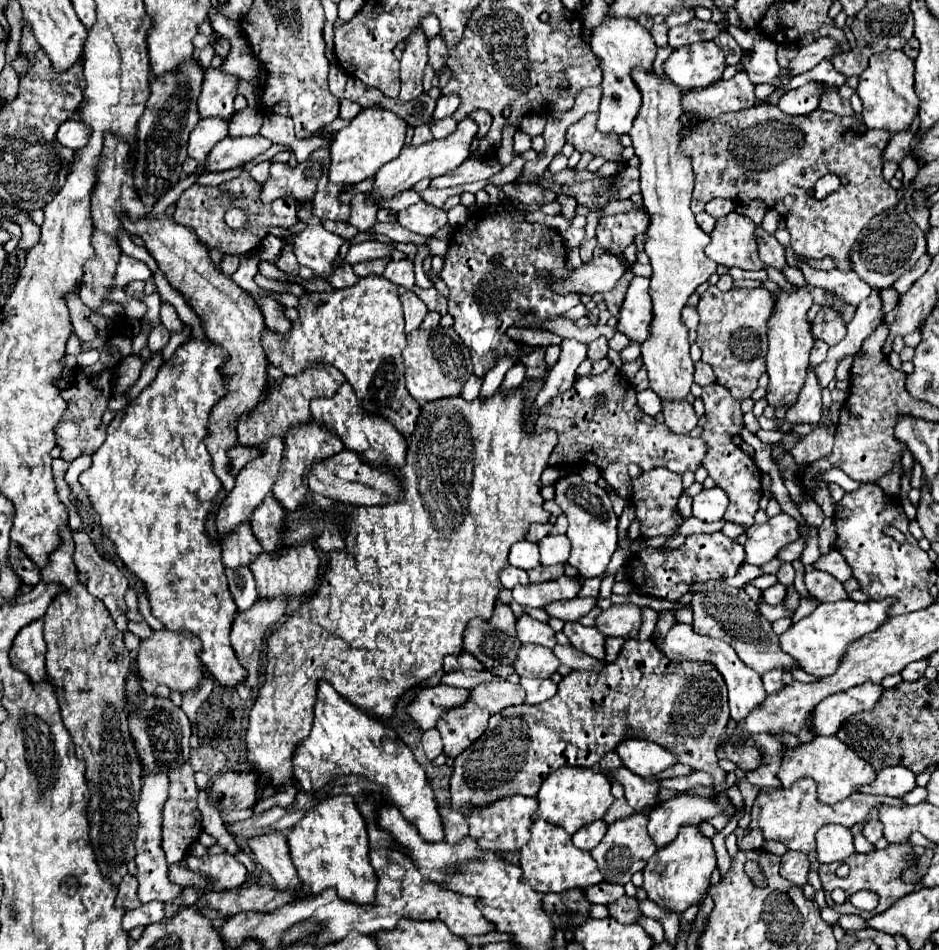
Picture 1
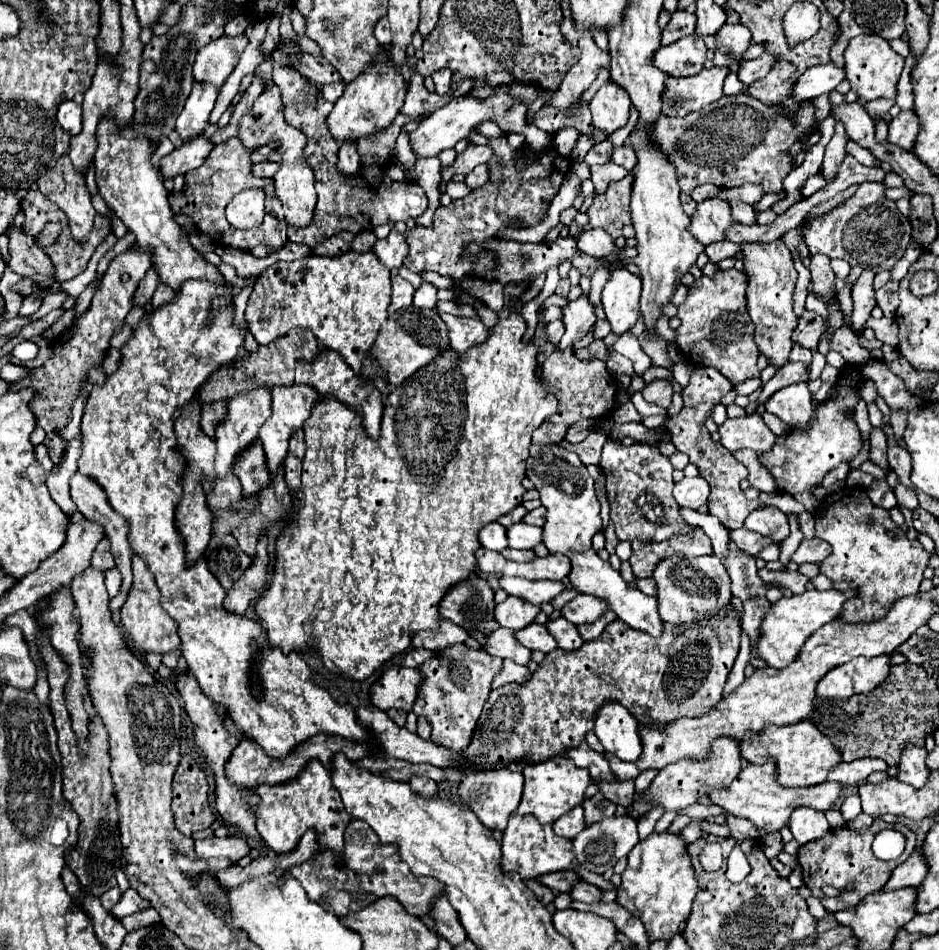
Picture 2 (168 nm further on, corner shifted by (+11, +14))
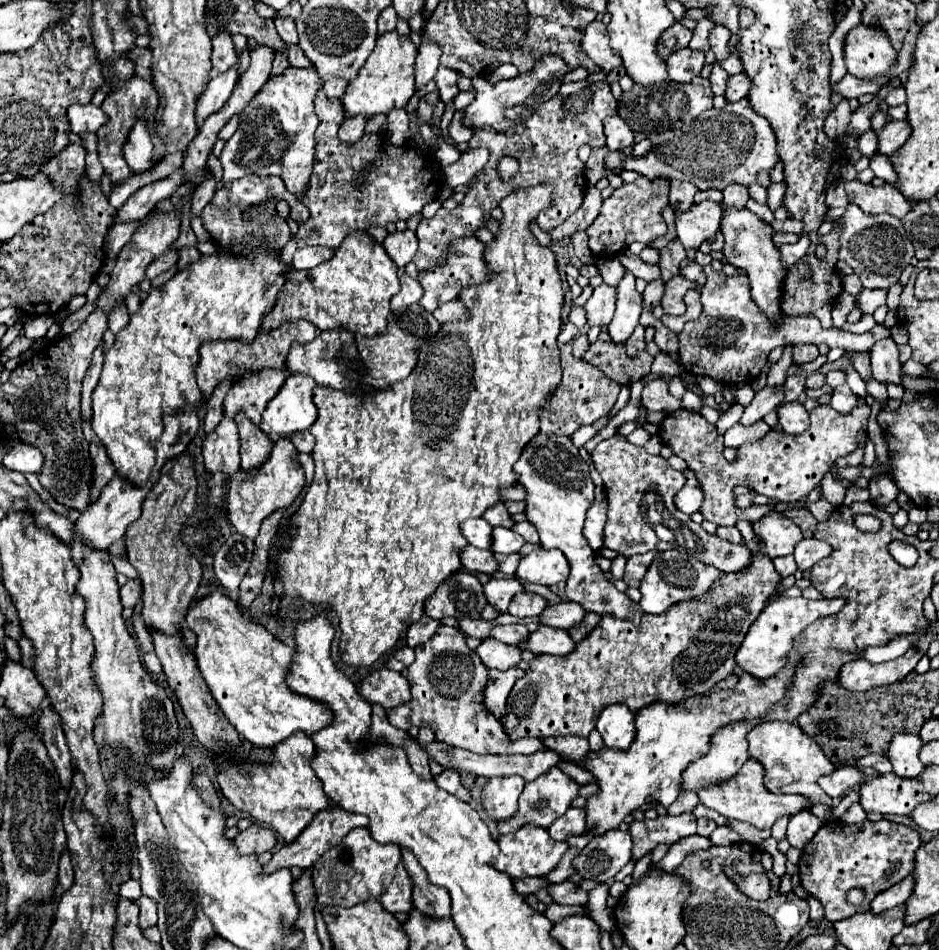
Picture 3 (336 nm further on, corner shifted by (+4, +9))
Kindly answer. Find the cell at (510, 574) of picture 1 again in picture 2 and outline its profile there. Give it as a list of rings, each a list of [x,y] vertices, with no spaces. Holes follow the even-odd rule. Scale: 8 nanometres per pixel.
[[[479,549],[475,555],[477,555],[477,569],[485,575],[499,575],[507,563],[507,559],[501,553],[493,553],[487,549]]]

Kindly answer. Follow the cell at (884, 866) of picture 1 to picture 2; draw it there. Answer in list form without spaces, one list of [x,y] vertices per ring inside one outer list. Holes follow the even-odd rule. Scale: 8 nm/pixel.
[[[875,819],[873,825],[869,829],[861,829],[861,831],[853,831],[853,829],[831,829],[825,837],[817,839],[817,841],[811,841],[807,845],[803,845],[797,853],[797,859],[799,859],[799,865],[803,869],[803,881],[805,885],[811,889],[811,893],[823,903],[823,907],[827,907],[827,911],[835,913],[835,911],[841,911],[841,909],[851,909],[855,907],[857,903],[863,901],[865,895],[869,893],[875,893],[875,891],[881,891],[885,887],[885,883],[889,881],[893,869],[897,865],[901,865],[911,853],[915,851],[915,833],[903,823],[903,821],[897,821],[897,823],[885,823],[881,819]],[[883,829],[897,829],[901,831],[905,837],[907,837],[907,847],[905,847],[905,853],[895,859],[895,861],[881,861],[873,855],[871,851],[871,843],[875,839],[875,835]],[[823,883],[827,885],[833,885],[835,889],[839,889],[841,893],[837,897],[825,897],[821,887]],[[847,885],[855,885],[853,891],[847,891],[845,887]]]

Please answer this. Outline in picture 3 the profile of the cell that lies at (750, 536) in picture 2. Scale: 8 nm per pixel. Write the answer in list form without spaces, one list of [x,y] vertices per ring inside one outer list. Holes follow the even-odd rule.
[[[720,526],[720,528],[716,528],[716,536],[722,538],[722,540],[728,540],[732,544],[740,544],[742,542],[742,536],[740,536],[738,528],[734,528],[734,526],[730,526],[730,528]]]

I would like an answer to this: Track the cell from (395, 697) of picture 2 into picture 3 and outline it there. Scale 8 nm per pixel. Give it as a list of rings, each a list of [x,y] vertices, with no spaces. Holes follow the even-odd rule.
[[[380,668],[372,670],[362,682],[358,690],[370,704],[380,704],[386,710],[410,700],[410,686],[400,672]]]

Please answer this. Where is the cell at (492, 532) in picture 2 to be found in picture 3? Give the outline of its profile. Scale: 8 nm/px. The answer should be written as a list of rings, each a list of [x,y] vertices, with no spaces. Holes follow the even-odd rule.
[[[470,518],[460,524],[460,532],[468,540],[468,544],[476,548],[488,550],[492,544],[492,526],[484,518]]]

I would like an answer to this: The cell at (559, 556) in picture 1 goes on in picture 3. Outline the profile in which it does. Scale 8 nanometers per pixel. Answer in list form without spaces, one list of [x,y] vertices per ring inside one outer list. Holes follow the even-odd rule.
[[[494,528],[492,530],[492,552],[512,554],[512,552],[518,552],[522,544],[524,544],[524,538],[520,538],[518,534],[514,534],[508,528]]]

